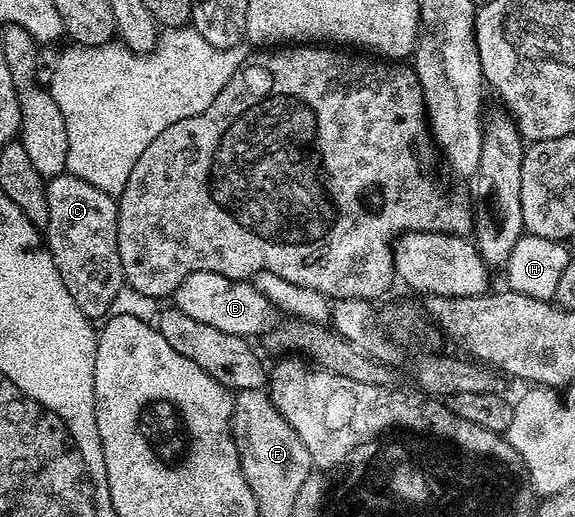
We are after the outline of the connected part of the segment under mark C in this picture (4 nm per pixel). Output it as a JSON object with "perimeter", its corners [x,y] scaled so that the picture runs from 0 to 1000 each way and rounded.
{"perimeter":[[[125,333],[97,338],[80,354],[80,362],[82,484],[117,544],[120,565],[144,609],[160,619],[177,617],[188,605],[184,600],[198,588],[207,559],[217,553],[207,485],[205,389],[184,366],[172,366],[158,350]]]}

